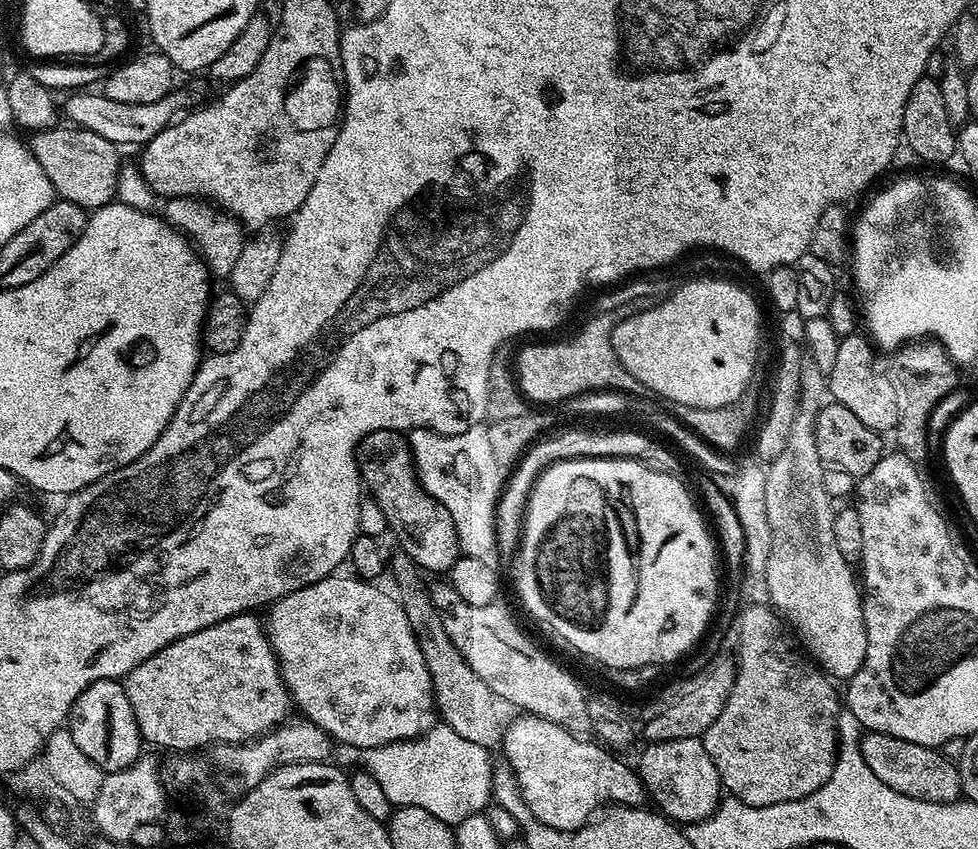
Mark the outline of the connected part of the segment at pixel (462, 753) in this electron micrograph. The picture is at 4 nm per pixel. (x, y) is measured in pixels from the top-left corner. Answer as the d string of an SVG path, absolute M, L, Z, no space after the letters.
M443 724L433 725L428 732L413 740L396 740L394 743L386 743L380 747L360 748L340 744L335 749L334 758L341 767L359 766L373 774L381 783L382 790L385 791L386 798L390 799L393 807L420 806L440 821L453 826L460 824L465 818L483 813L491 801L492 756L489 749L471 742L467 737L461 737Z

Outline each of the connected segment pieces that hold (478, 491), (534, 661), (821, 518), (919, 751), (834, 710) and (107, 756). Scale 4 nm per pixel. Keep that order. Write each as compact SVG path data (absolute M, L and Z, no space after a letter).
M483 423L475 424L462 434L453 436L438 434L425 428L414 428L407 433L406 439L412 451L414 474L420 479L421 489L442 502L450 518L454 518L454 530L458 530L461 553L493 566L499 565L502 557L496 547L496 501L501 493L497 492L496 483L502 480L502 469L498 462L494 462L494 454L490 451L487 427Z
M451 583L431 585L431 598L438 614L441 615L442 625L446 628L446 634L453 642L462 658L469 664L470 669L478 674L486 682L486 686L494 694L501 695L508 702L523 710L529 716L537 716L546 722L554 722L570 734L584 738L591 733L590 718L587 717L589 697L584 697L580 684L560 664L555 664L522 629L516 625L516 620L504 608L499 608L499 603L493 602L486 606L470 606L458 594L458 590L452 588Z
M803 349L800 352L799 360L799 402L798 407L794 414L794 423L790 426L789 437L786 438L785 449L782 450L781 454L778 454L776 459L772 460L765 471L766 476L766 522L770 522L770 558L766 558L766 586L768 587L768 599L770 601L771 607L775 609L777 613L782 614L783 619L787 621L789 625L794 629L796 627L795 635L808 643L808 648L806 647L806 652L809 657L833 681L847 682L851 680L852 676L861 668L864 664L864 659L866 658L866 626L864 625L864 605L862 603L862 588L858 583L857 573L848 565L848 560L844 557L844 552L840 549L840 544L836 541L836 528L832 525L832 507L834 507L834 501L831 496L826 494L826 486L822 486L822 474L825 470L825 464L818 454L818 446L814 439L814 422L817 420L818 414L826 405L832 404L834 401L832 399L832 392L829 390L827 373L819 369L815 365L814 358L811 357L808 349Z
M865 731L860 738L860 749L866 766L878 777L878 782L886 782L890 790L898 794L906 794L906 798L918 798L935 804L952 804L961 799L960 770L955 759L947 760L943 751L926 746L918 746L918 742L906 742L902 738L894 738L890 734Z
M748 604L740 616L740 641L736 644L734 659L736 662L736 677L730 690L730 698L726 698L726 706L722 706L722 714L714 718L714 722L706 729L702 737L706 746L706 754L710 754L710 762L714 762L714 770L718 770L723 791L733 800L741 800L750 806L774 806L778 802L794 802L814 794L830 778L838 759L838 737L836 735L836 719L840 713L841 701L836 701L833 681L811 659L806 658L792 645L793 637L786 627L785 621L768 604Z
M95 680L93 684L86 686L86 690L82 690L82 694L78 694L72 704L66 727L78 745L78 750L82 750L82 754L86 754L86 758L90 758L90 762L97 764L105 774L128 768L142 755L138 722L134 718L134 710L130 710L130 698L126 698L126 690L120 680Z

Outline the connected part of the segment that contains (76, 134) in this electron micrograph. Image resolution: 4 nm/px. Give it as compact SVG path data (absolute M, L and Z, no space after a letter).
M57 126L47 128L45 132L31 133L30 147L34 158L38 158L38 166L42 166L42 170L46 170L46 178L50 178L53 193L59 199L74 202L86 210L95 210L101 208L103 204L113 203L116 195L116 179L122 165L122 159L116 153L119 152L117 145L111 144L106 138L102 138L85 128Z

